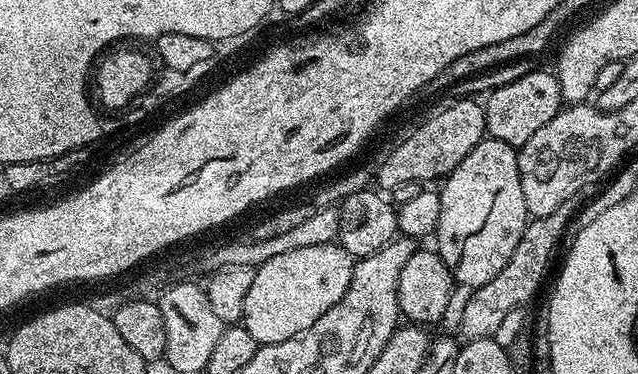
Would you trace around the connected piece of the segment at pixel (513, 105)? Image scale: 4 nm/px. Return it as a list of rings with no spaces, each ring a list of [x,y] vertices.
[[[552,71],[549,72],[525,72],[506,84],[501,84],[486,100],[483,100],[485,110],[485,130],[492,139],[499,142],[507,142],[513,148],[519,149],[535,134],[555,118],[555,114],[561,111],[563,101],[559,82]]]

